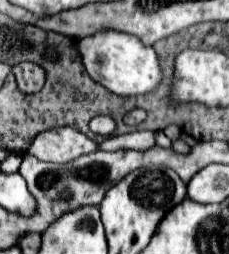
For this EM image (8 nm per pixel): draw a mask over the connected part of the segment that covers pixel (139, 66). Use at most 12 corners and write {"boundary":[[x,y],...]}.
{"boundary":[[114,29],[74,39],[86,73],[116,95],[162,79],[154,49]]}

